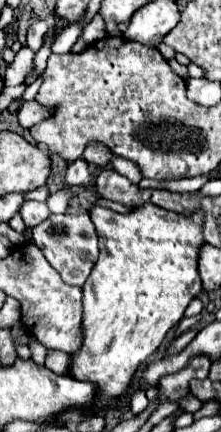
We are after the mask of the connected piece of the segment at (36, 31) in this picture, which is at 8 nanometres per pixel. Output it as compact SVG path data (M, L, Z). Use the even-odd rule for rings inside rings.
M36 21L36 23L28 29L26 45L28 45L34 53L42 47L42 37L44 37L46 31L48 31L48 23L46 23L46 21Z

